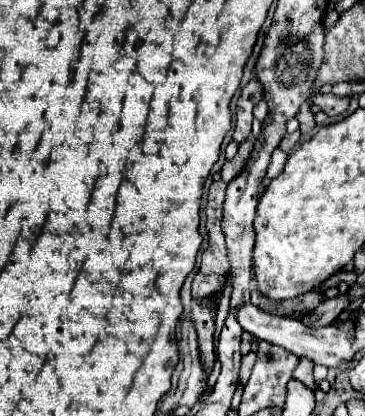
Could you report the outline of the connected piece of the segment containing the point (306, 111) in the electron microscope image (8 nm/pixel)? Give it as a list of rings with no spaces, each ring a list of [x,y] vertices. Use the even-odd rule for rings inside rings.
[[[310,102],[300,106],[300,112],[296,114],[296,118],[300,120],[300,132],[302,132],[302,134],[310,134],[310,132],[316,128],[316,122],[314,122],[314,114],[310,112]]]

